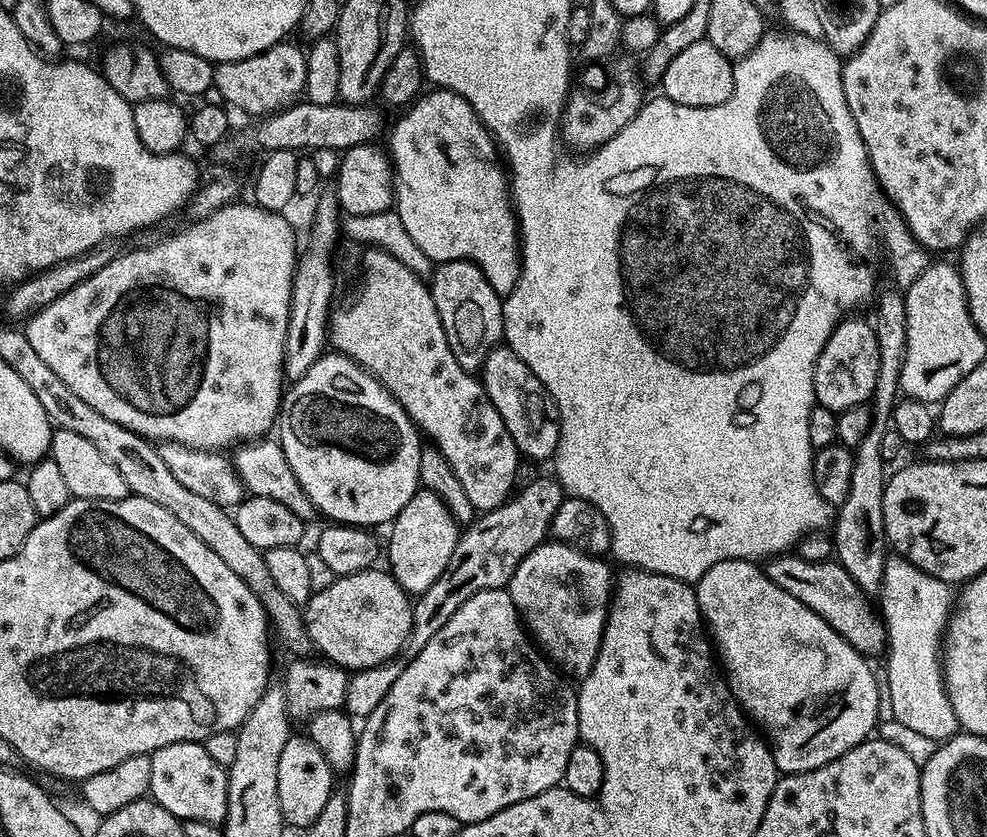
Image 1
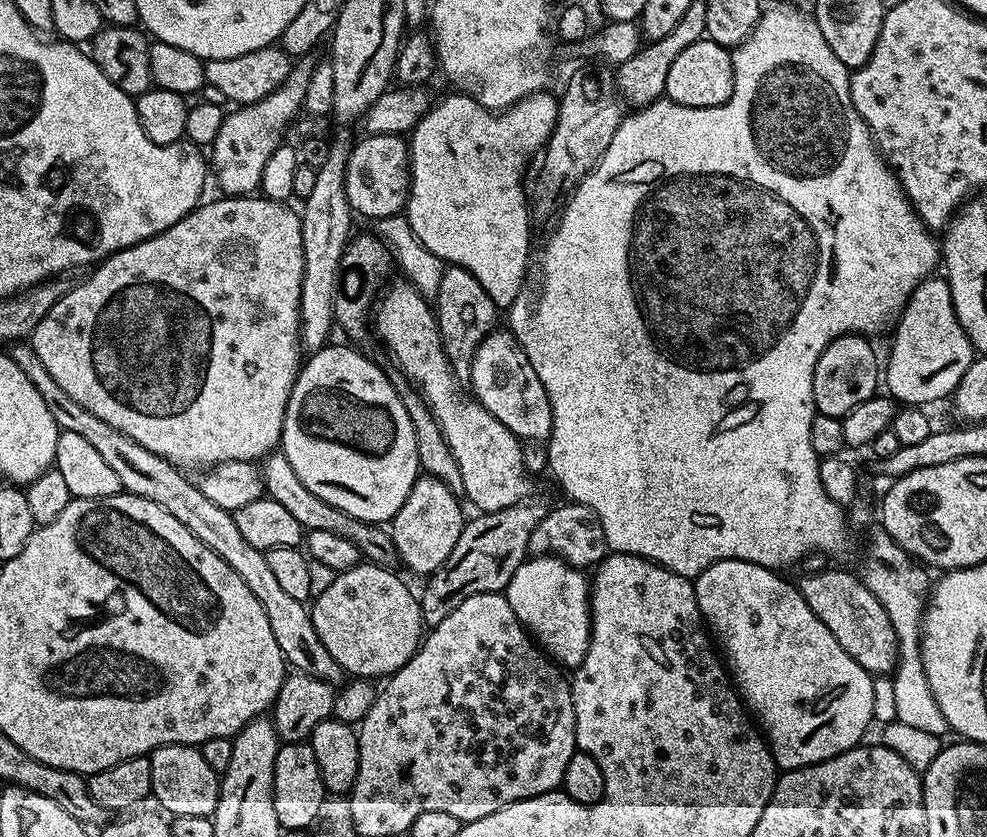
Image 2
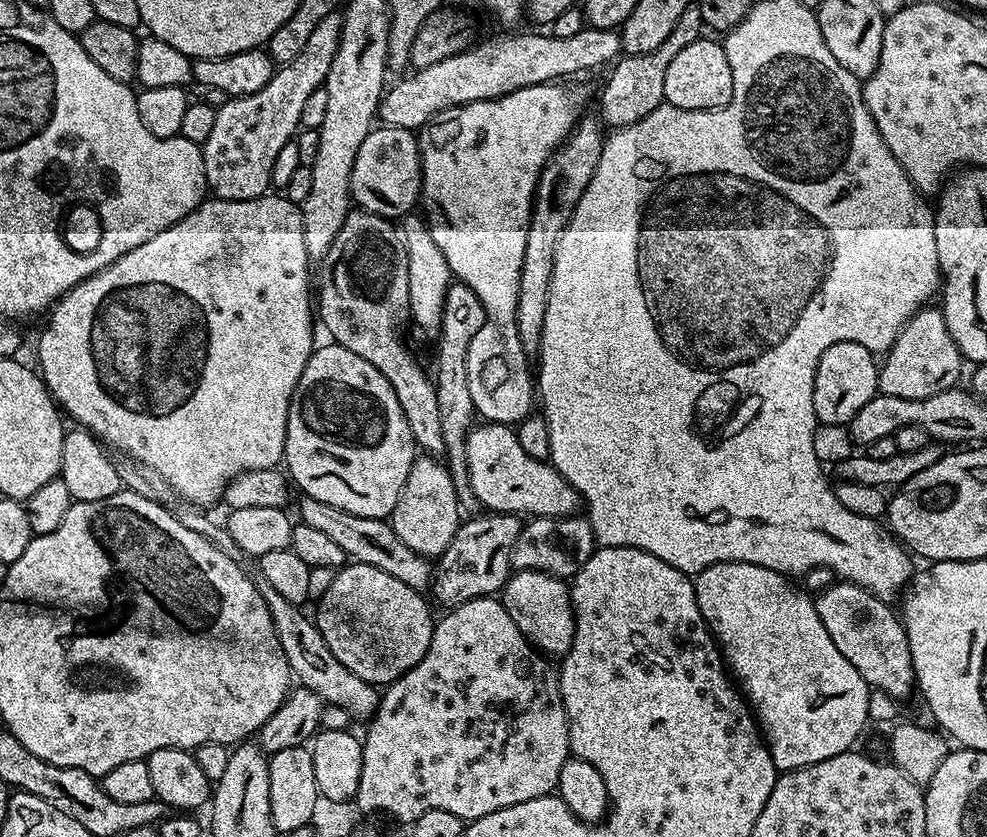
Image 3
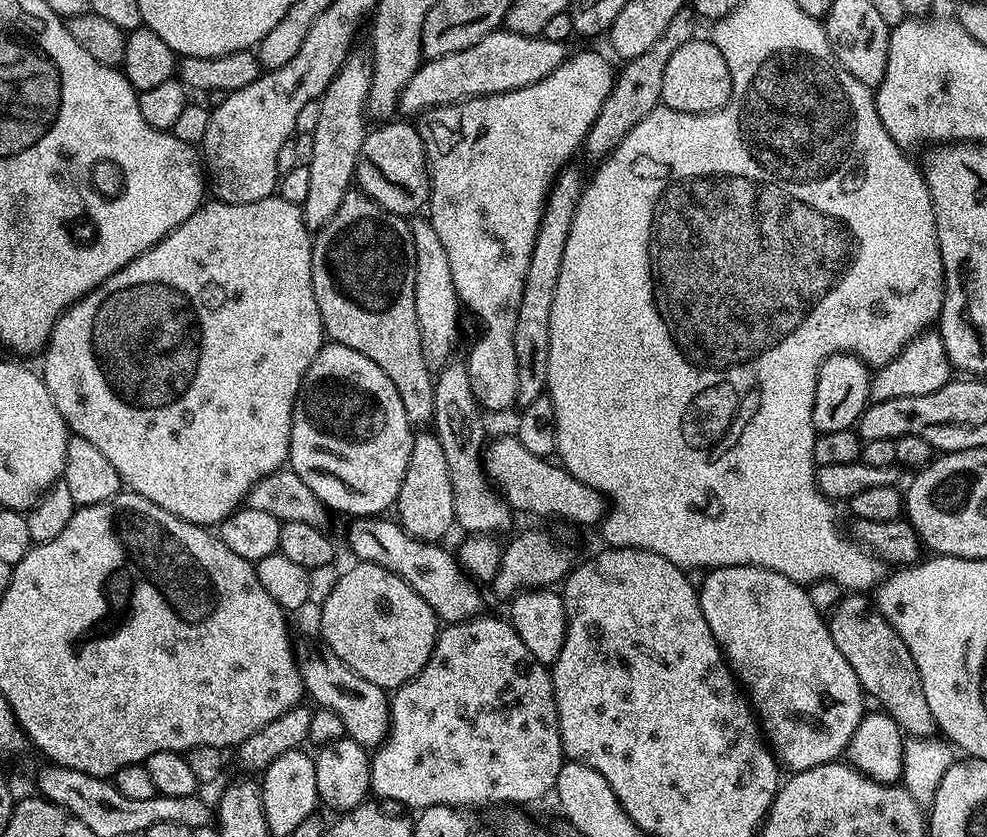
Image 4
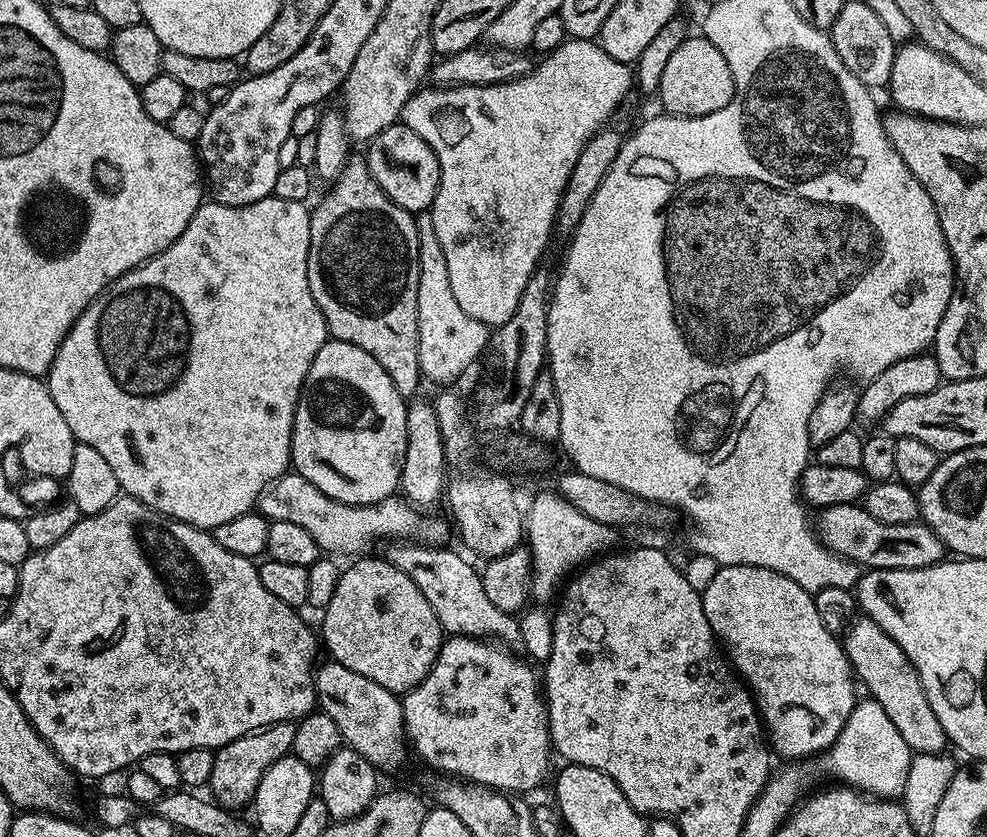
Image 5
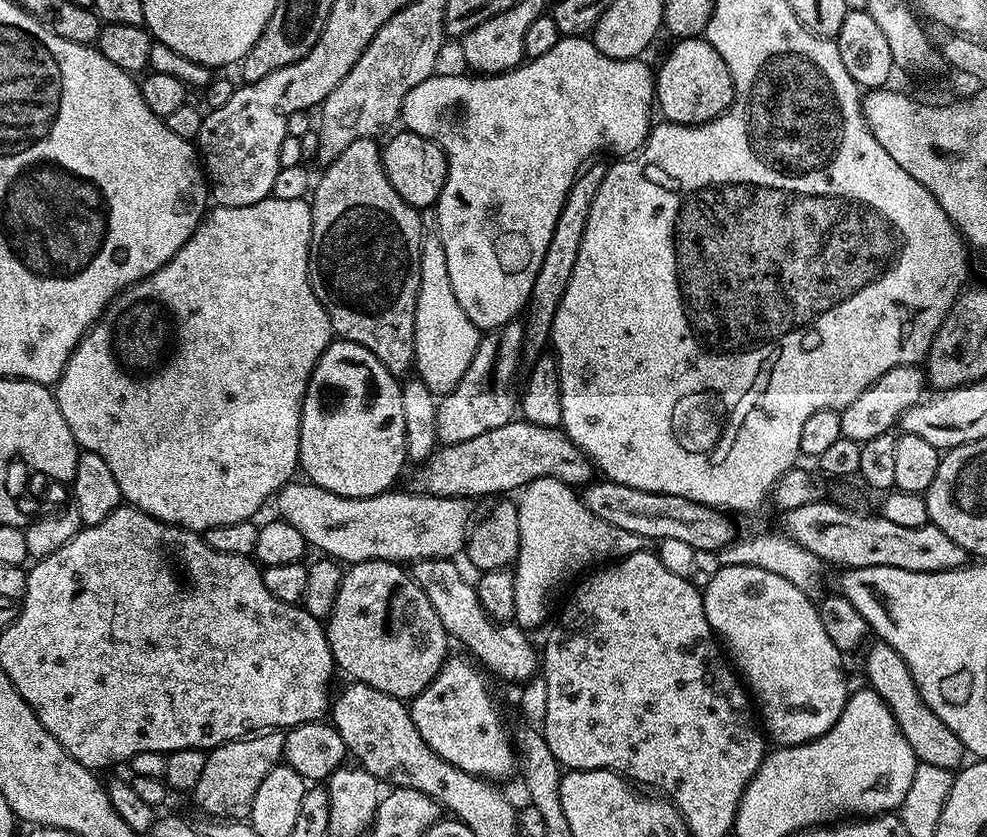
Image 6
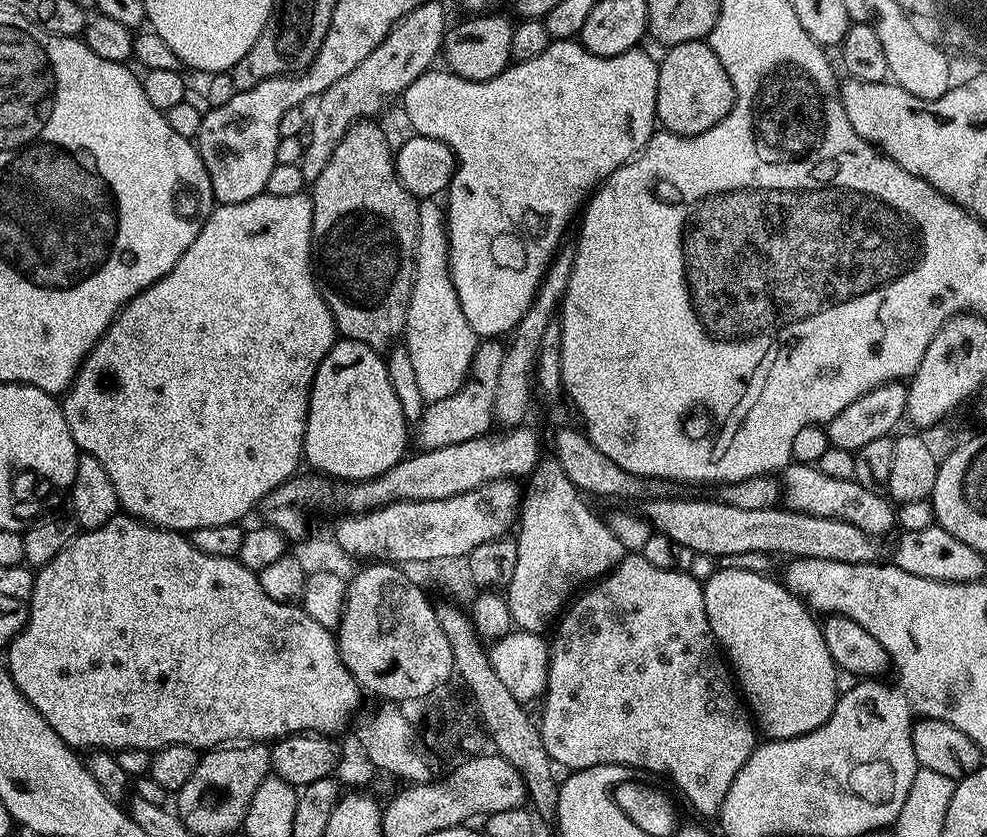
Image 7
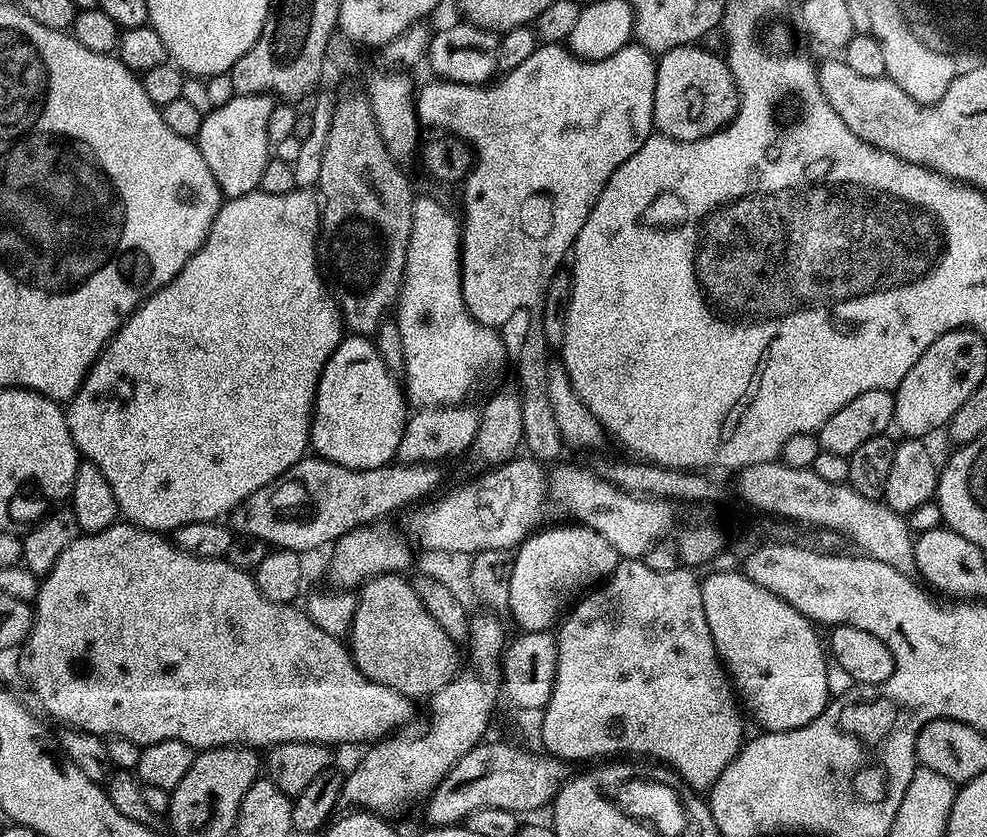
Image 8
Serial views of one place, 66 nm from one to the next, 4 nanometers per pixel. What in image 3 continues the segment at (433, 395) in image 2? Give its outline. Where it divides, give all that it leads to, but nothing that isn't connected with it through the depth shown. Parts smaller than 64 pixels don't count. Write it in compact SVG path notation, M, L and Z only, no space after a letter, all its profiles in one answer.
M480 422L466 442L466 466L475 503L492 514L538 516L574 516L581 511L582 497L548 460L530 458L507 424Z

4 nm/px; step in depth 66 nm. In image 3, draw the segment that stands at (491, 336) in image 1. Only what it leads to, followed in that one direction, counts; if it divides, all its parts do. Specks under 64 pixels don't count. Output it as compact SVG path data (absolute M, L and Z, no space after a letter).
M459 282L449 283L444 312L440 315L440 330L438 339L440 345L436 348L436 372L434 383L438 394L438 411L442 413L442 438L444 452L452 481L461 505L473 503L472 487L466 466L466 442L477 423L476 407L470 398L470 378L466 378L466 350L470 350L470 342L474 334L482 330L486 320L486 310L482 310L482 302L478 302L478 294L470 290L470 286Z

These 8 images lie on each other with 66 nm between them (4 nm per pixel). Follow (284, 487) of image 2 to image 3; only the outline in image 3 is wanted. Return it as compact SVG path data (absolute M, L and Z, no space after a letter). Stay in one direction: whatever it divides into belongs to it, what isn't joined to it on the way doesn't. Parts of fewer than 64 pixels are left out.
M301 495L299 523L315 526L327 534L338 546L342 546L345 557L351 558L357 564L378 566L378 570L386 570L386 574L398 578L398 582L406 582L406 586L424 590L431 585L434 575L433 565L429 557L420 556L398 534L394 534L391 523L387 519L362 518L350 514L346 510L338 510L338 506L326 506L326 502L318 502L314 498Z

